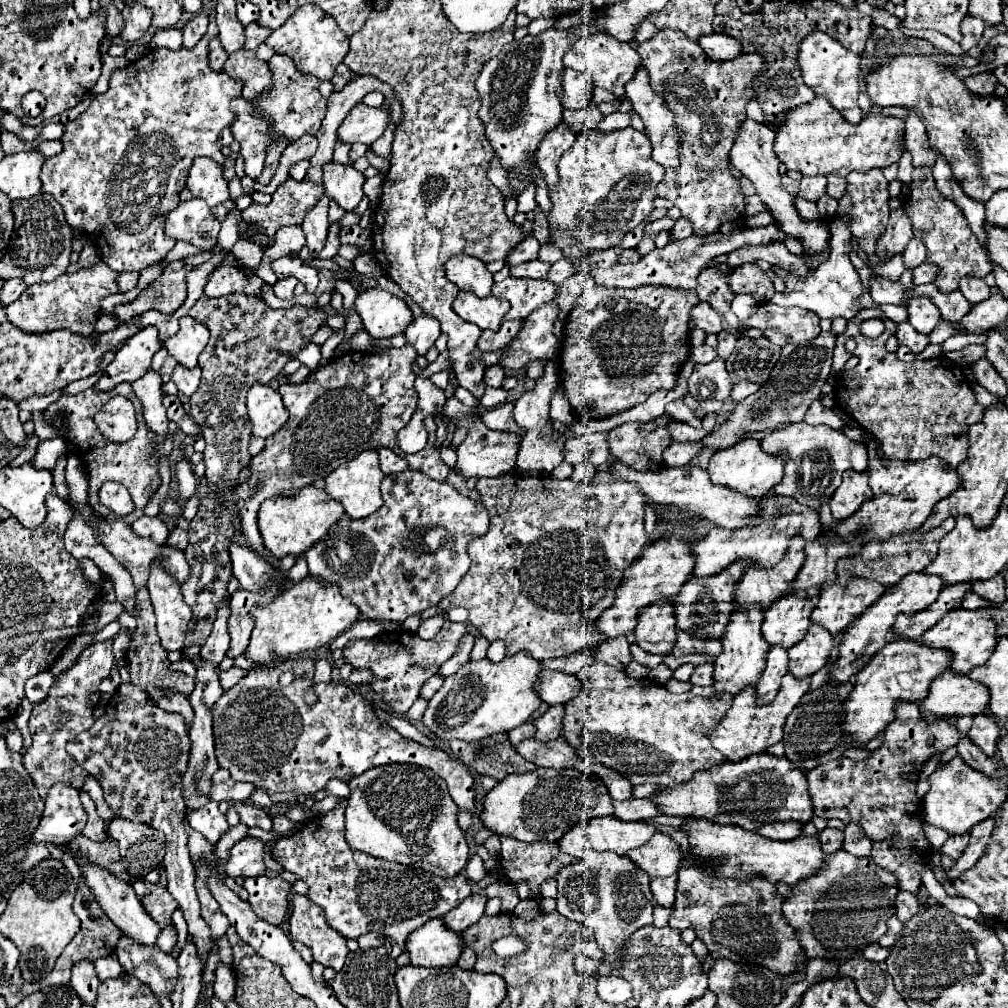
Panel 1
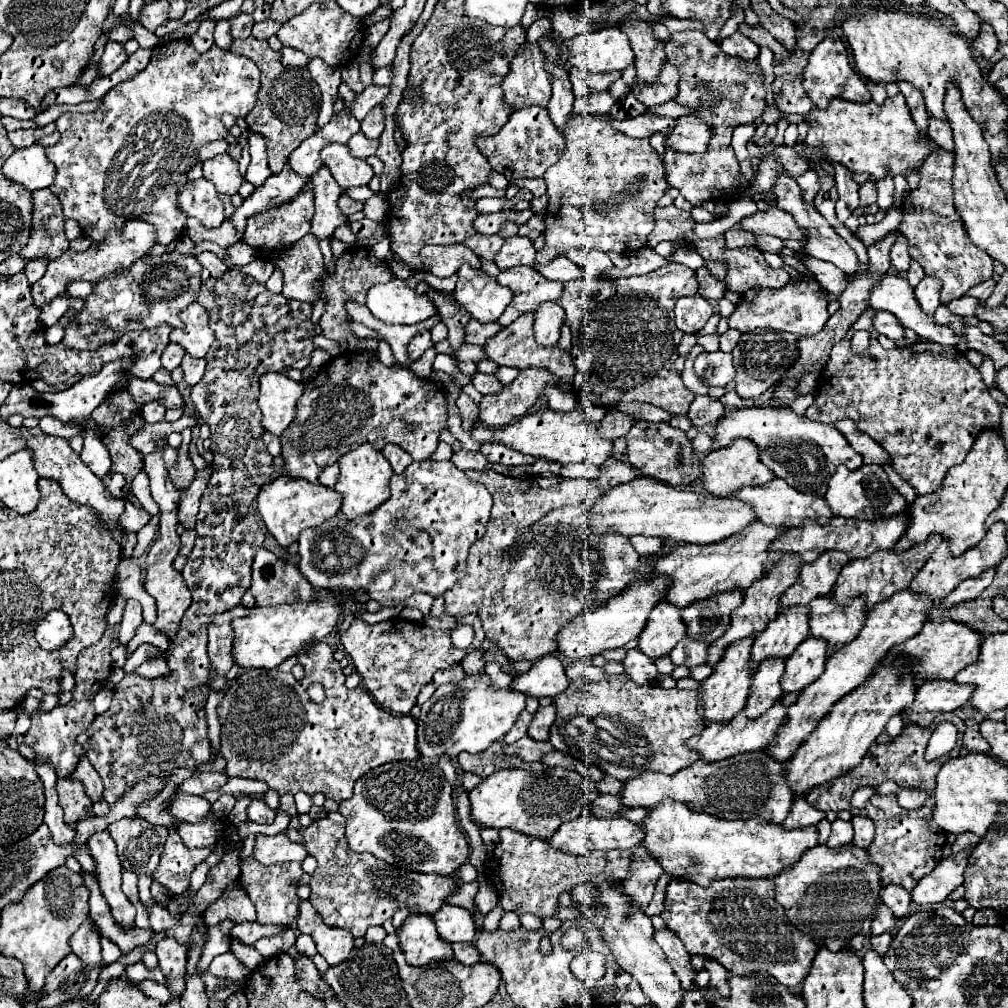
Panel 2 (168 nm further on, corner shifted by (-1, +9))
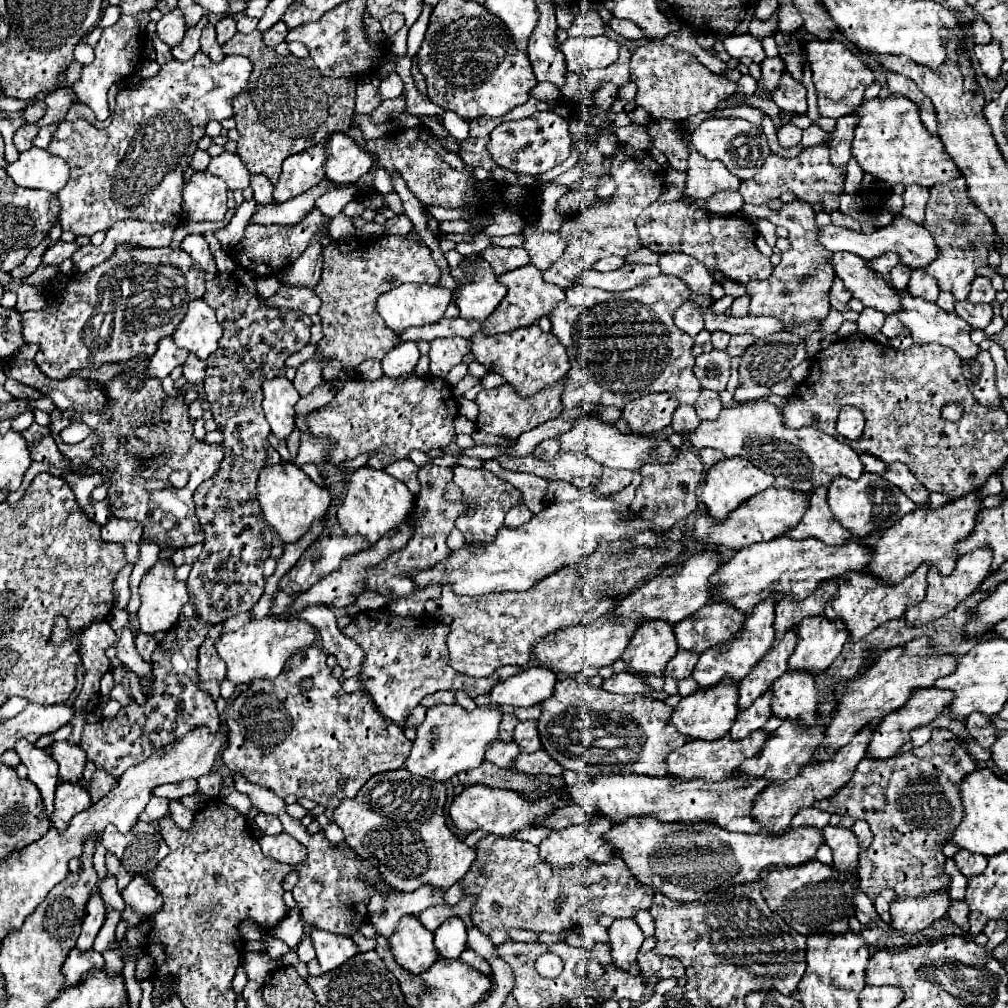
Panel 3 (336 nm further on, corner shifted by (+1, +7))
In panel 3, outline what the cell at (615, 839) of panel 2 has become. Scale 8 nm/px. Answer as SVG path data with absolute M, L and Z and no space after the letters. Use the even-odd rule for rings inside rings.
M601 818L595 822L583 822L559 832L551 832L539 844L539 856L553 866L569 866L585 860L597 864L609 862L613 858L613 852L609 846L605 846L603 840L603 834L609 828L611 822L607 818Z

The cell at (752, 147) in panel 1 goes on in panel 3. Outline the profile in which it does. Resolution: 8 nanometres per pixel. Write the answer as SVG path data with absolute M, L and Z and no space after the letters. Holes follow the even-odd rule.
M835 252L833 266L845 288L853 294L853 298L859 298L865 306L871 306L887 316L901 310L901 298L897 290L879 274L867 270L865 260L857 258L857 254Z

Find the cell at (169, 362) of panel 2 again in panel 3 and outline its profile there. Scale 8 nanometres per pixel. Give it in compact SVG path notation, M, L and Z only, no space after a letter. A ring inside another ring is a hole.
M163 338L163 340L159 342L157 354L155 354L155 356L151 358L151 362L149 362L147 372L149 372L151 376L163 380L163 378L167 378L167 376L171 374L173 368L183 366L185 360L187 360L187 356L189 356L189 352L183 350L183 348L179 348L179 346L173 342L173 338Z

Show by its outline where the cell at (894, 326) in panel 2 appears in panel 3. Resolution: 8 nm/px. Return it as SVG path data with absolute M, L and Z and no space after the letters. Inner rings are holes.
M865 308L857 320L859 324L859 332L865 334L865 336L873 336L881 330L883 326L883 320L885 320L885 314L873 310L873 308Z

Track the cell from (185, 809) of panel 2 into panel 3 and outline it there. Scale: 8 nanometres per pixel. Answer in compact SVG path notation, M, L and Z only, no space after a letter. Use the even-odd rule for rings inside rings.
M153 796L147 804L147 808L139 814L139 820L143 822L157 822L161 820L165 814L169 814L169 800L167 798L157 798Z

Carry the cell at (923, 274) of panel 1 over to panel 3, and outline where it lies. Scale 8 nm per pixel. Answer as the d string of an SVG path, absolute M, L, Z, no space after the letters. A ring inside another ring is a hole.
M897 266L897 268L893 268L889 272L889 280L891 280L891 284L895 288L901 288L903 290L907 286L907 282L909 282L909 274L911 274L911 270L907 266Z

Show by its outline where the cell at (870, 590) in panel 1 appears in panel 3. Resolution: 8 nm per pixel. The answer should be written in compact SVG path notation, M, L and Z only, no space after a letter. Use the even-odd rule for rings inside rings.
M817 616L801 622L797 638L797 648L789 658L789 670L801 670L817 676L841 654L843 644L849 640L849 632L843 622L831 622L825 616Z

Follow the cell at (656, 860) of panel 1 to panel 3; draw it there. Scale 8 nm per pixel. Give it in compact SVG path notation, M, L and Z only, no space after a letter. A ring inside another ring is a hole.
M633 918L615 920L609 928L609 944L611 944L611 964L619 970L629 972L631 976L639 976L641 970L635 962L637 952L645 940L645 934L637 926Z

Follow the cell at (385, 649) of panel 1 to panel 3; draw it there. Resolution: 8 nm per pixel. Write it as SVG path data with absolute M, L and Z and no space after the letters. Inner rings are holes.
M381 608L365 612L361 610L341 632L365 650L367 660L365 670L361 672L361 680L373 702L377 704L377 710L395 724L403 724L409 718L411 710L433 692L463 690L469 698L477 698L479 694L483 694L483 678L479 680L457 674L449 666L449 654L445 646L449 626L439 622L435 616L403 618Z

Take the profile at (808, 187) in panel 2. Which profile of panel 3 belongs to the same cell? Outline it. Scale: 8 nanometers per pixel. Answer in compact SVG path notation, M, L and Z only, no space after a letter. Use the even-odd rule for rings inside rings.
M791 202L785 204L779 212L771 212L769 220L775 226L789 230L791 248L781 254L781 264L775 266L773 274L767 280L755 280L747 284L747 294L751 296L751 316L773 316L783 322L807 322L813 318L825 320L829 314L829 290L835 280L833 254L819 246L817 242L817 222L811 204Z

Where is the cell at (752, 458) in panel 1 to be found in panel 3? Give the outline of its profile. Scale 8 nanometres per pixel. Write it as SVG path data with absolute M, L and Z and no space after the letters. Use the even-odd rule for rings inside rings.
M725 458L721 462L717 462L709 472L707 472L707 482L703 488L703 504L707 508L707 514L711 518L715 518L717 522L723 522L731 510L739 508L743 502L747 502L751 496L763 492L765 488L773 486L775 478L773 474L765 474L761 472L757 466L753 466L751 462L745 462L743 458Z

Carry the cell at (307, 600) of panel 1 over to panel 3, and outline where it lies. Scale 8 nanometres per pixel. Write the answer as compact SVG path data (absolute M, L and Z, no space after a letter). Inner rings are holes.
M263 618L253 620L239 628L237 632L221 634L221 638L215 642L215 650L219 658L227 664L227 680L233 684L253 682L257 678L277 678L283 670L289 656L293 656L297 650L303 650L313 644L315 630L303 620L277 620L277 618Z

